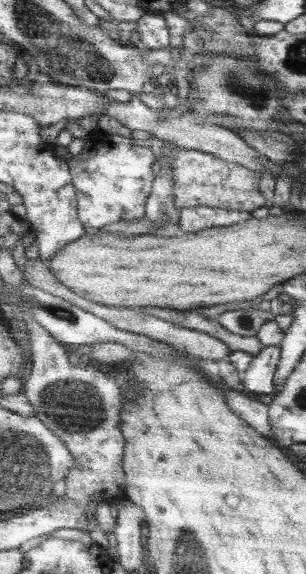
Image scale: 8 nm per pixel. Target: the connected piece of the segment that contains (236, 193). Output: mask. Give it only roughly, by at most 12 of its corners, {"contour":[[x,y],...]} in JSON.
{"contour":[[173,145],[179,212],[251,213],[264,203],[241,164]]}

